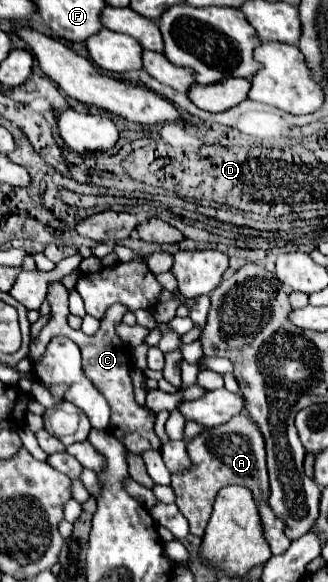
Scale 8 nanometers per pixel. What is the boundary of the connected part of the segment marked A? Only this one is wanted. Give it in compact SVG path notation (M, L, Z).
M241 413L237 417L231 417L225 425L217 425L213 429L205 429L199 435L195 435L191 441L187 441L187 453L189 461L193 461L193 467L173 473L173 491L177 495L177 507L183 513L183 517L189 521L189 533L195 537L201 537L205 533L207 521L213 511L215 495L225 485L241 485L251 489L253 499L257 501L261 525L263 525L263 537L271 547L273 555L281 555L289 549L291 541L283 533L283 521L277 519L277 515L269 509L269 479L267 479L267 467L265 467L265 439L261 437L261 431L257 425L253 425L253 419L249 413Z

